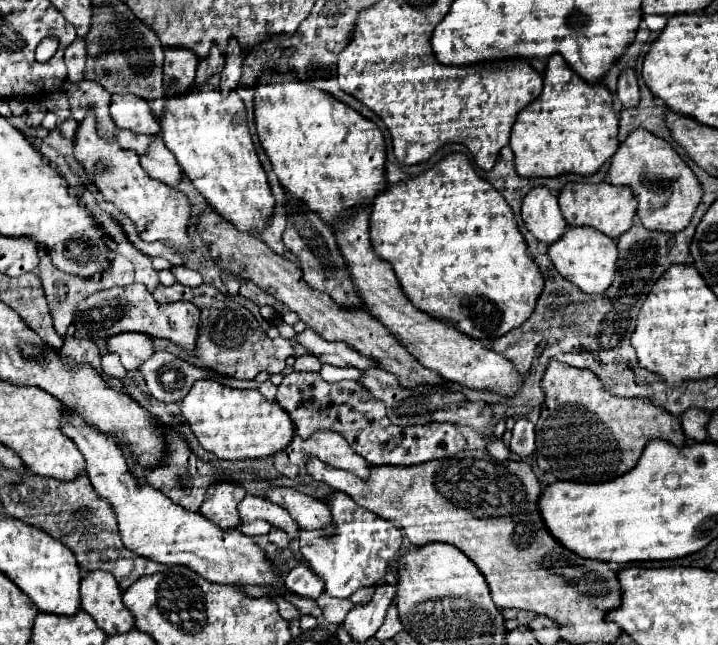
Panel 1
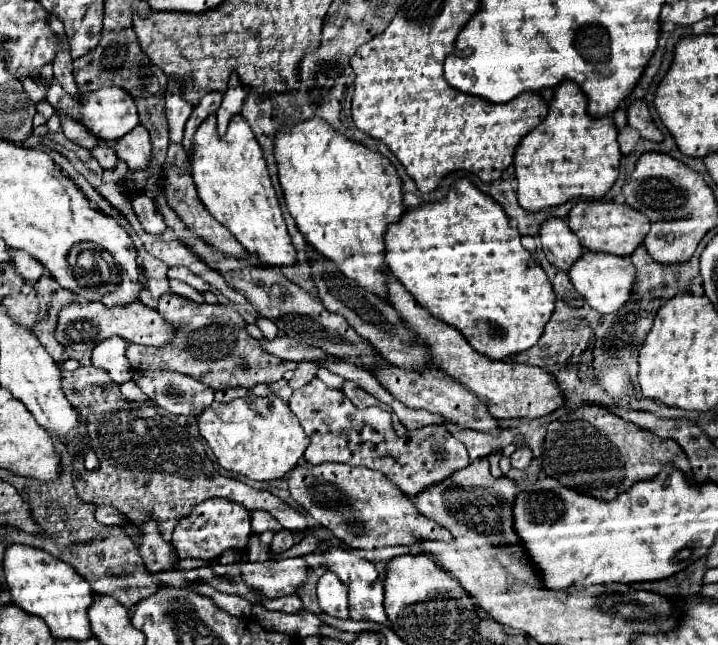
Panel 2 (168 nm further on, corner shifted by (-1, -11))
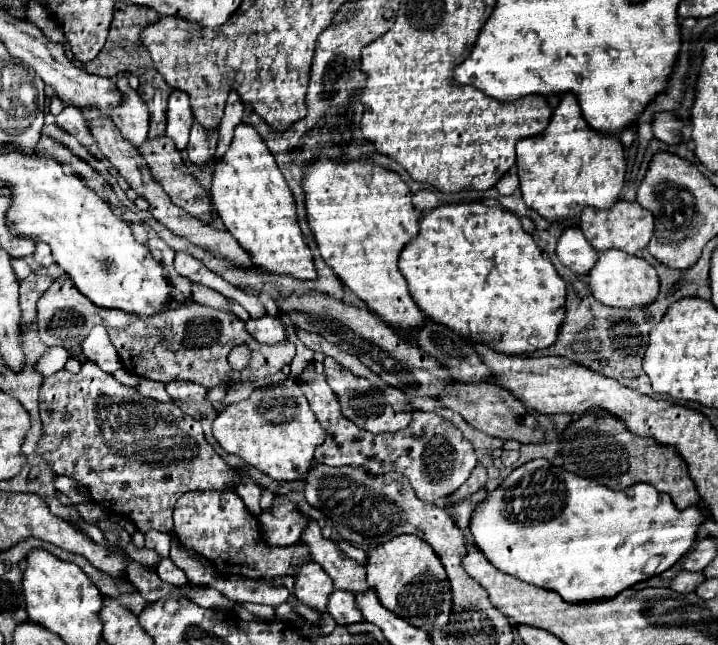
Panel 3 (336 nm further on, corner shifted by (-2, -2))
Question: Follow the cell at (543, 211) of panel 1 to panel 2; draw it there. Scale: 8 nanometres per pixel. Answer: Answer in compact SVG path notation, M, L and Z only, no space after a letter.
M550 217L540 225L540 241L546 259L560 271L568 271L570 265L582 255L578 237L570 231L564 219Z

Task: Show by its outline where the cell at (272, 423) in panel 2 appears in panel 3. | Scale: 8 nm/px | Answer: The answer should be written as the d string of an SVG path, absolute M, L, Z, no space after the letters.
M295 384L293 388L269 386L257 388L251 398L227 406L213 422L213 434L221 448L243 458L269 478L281 482L303 480L313 466L315 448L323 444L325 430L319 426L313 410Z

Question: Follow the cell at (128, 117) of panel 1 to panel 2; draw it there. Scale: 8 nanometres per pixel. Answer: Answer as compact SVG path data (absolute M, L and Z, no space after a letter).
M54 81L48 89L48 97L46 101L56 107L66 111L68 115L72 115L74 119L78 119L86 129L90 129L94 135L102 137L102 139L122 139L122 135L126 135L128 131L132 131L138 125L138 111L134 99L130 97L130 93L126 93L120 87L102 87L94 93L82 93L80 101L76 101L74 97L66 95L64 89Z

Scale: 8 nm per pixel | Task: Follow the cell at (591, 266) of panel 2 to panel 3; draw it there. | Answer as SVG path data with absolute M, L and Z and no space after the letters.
M607 250L599 254L597 264L589 272L589 286L595 300L613 308L649 306L651 302L655 302L659 294L659 278L655 268L647 260L631 256L627 252L619 252L619 250Z

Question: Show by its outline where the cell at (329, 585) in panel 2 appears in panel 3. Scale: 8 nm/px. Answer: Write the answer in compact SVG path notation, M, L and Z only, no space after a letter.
M335 590L329 596L329 614L341 626L363 622L363 614L361 614L359 606L355 606L355 596L349 592L343 592L343 590Z

